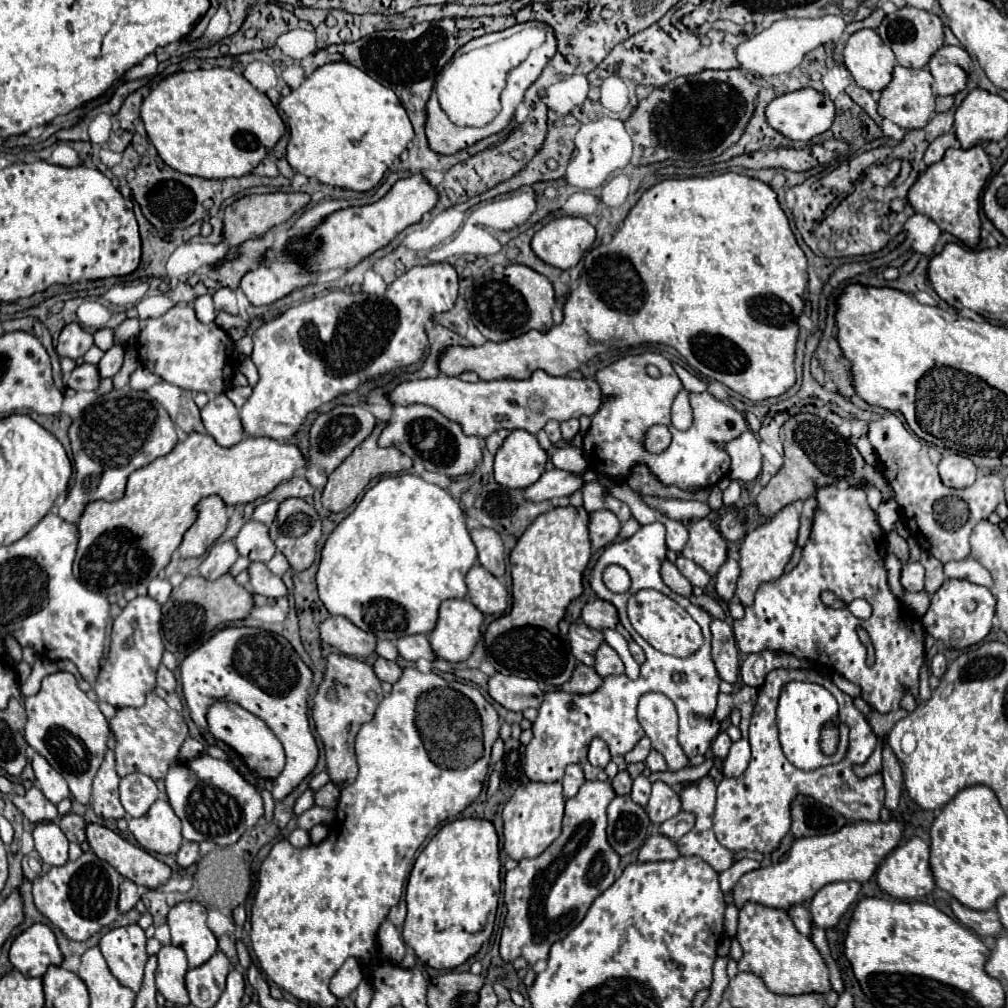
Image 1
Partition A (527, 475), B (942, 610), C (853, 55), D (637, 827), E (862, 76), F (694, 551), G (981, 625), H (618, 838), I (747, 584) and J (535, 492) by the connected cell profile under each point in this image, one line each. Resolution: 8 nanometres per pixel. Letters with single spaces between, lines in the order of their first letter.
A
B G
C E
D H
F
I
J

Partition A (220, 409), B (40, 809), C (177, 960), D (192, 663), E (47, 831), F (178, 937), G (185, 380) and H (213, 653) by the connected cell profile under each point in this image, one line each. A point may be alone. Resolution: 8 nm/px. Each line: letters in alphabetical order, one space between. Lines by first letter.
A
B
C
D H
E
F
G

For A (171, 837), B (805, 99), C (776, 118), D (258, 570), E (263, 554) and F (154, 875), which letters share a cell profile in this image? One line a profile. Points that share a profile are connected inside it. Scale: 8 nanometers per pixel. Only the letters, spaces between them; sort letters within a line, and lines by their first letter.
A
B C
D
E
F

